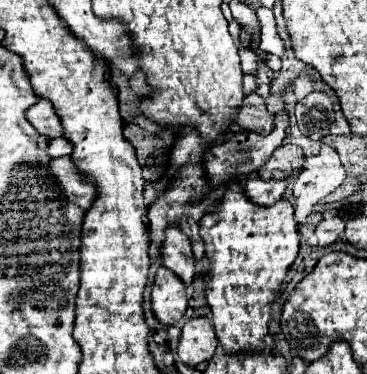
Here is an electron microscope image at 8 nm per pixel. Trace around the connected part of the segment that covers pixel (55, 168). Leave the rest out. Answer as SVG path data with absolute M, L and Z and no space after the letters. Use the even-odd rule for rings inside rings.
M66 156L66 158L54 158L50 162L50 170L54 174L54 178L58 180L58 184L62 186L68 202L80 206L82 210L88 210L92 206L92 202L96 200L96 184L88 182L82 178L80 170L74 166L74 162Z

